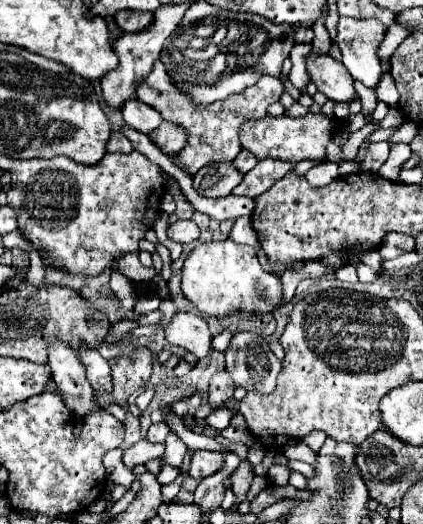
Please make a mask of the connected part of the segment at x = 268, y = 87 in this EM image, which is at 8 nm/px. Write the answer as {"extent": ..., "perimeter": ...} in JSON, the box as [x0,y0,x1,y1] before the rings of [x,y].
{"extent":[137,60,285,176],"perimeter":[[[161,60],[155,62],[153,72],[149,78],[137,88],[137,98],[145,102],[147,106],[155,108],[165,120],[177,122],[187,134],[185,150],[177,154],[177,166],[183,168],[189,176],[195,176],[197,170],[201,170],[207,164],[219,164],[225,160],[235,160],[235,156],[241,152],[239,142],[239,126],[245,120],[259,120],[267,116],[267,106],[277,102],[279,96],[285,92],[283,82],[273,76],[263,76],[255,86],[249,86],[249,90],[243,90],[241,94],[233,94],[221,102],[213,102],[209,106],[197,106],[197,102],[189,100],[185,92],[181,92],[173,80],[169,78],[165,66]]]}

